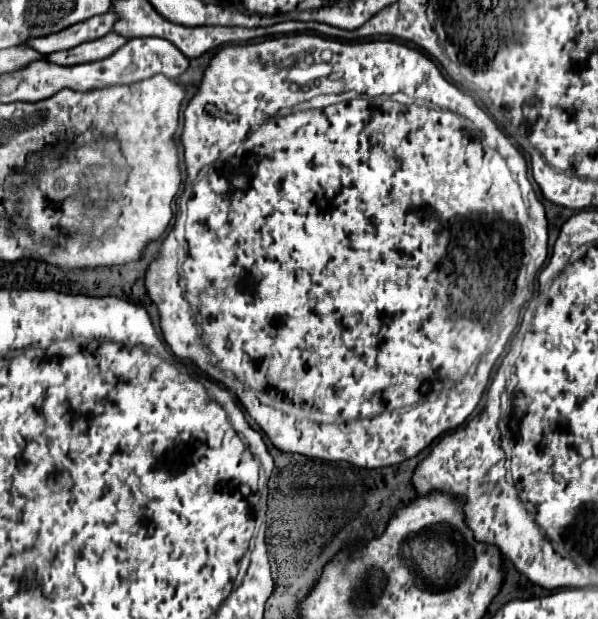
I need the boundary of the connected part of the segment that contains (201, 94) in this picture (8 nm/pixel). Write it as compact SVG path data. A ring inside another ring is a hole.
M328 40L328 50L332 50L332 72L328 77L321 78L319 85L306 91L303 88L297 90L300 91L300 97L306 97L299 104L308 104L310 99L319 95L342 94L348 90L368 94L368 100L356 98L328 106L324 110L300 111L296 105L296 91L292 92L290 88L292 82L288 78L288 70L292 58L306 56L306 46L300 50L290 48L290 52L284 48L284 52L280 50L276 56L274 48L270 54L264 54L260 44L224 46L212 58L204 72L198 94L184 110L182 144L188 170L186 184L192 184L196 176L206 168L206 174L192 186L192 196L188 200L188 252L182 264L184 280L180 284L180 244L174 234L168 234L158 260L152 262L146 272L146 290L160 310L160 326L170 350L178 358L190 358L204 374L216 382L224 382L224 386L238 396L252 420L262 428L262 432L278 450L330 462L342 460L360 468L382 468L416 456L434 438L456 430L474 412L484 388L489 385L496 358L500 356L502 346L508 342L518 324L520 308L526 300L532 298L534 279L548 257L548 221L544 214L545 208L538 202L526 175L523 154L483 110L490 102L482 96L482 90L480 99L464 93L442 76L438 66L424 52L398 40ZM396 92L400 92L395 97L402 99L399 102L393 100ZM288 103L295 105L288 108ZM350 420L366 420L368 424L344 424Z

